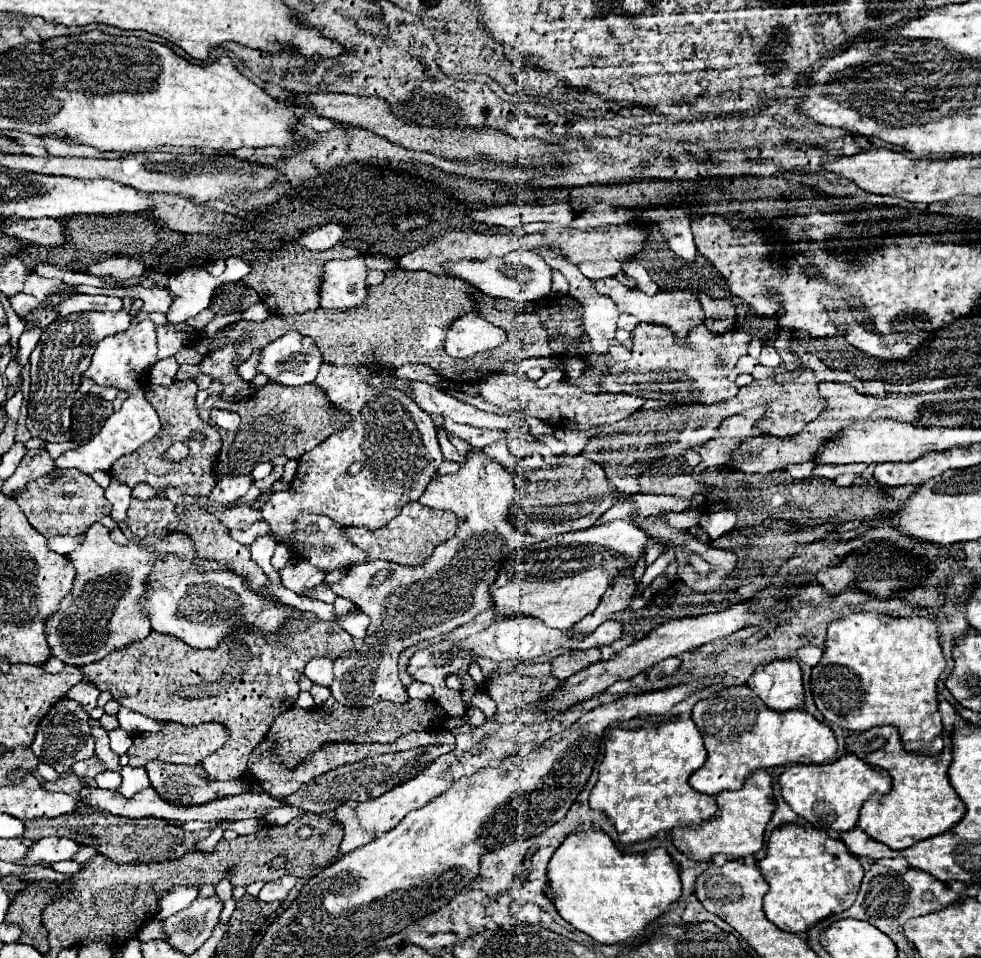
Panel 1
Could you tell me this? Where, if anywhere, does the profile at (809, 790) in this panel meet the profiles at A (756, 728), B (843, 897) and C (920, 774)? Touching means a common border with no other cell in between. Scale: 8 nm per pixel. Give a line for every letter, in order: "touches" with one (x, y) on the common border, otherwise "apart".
A: touches (811, 764)
B: touches (818, 829)
C: touches (875, 767)

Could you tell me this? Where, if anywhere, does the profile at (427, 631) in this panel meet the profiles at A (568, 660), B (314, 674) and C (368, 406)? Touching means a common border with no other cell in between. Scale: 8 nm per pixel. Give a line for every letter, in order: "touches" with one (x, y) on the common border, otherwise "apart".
A: apart
B: touches (332, 673)
C: touches (424, 489)

